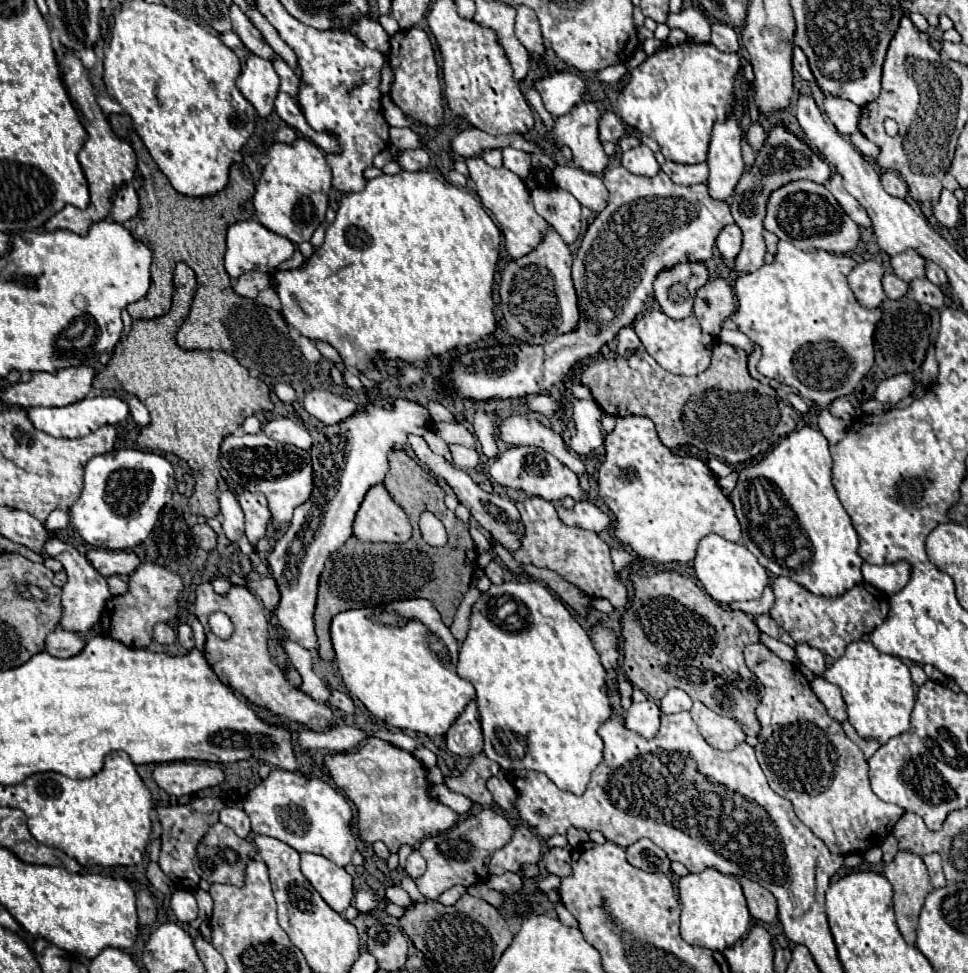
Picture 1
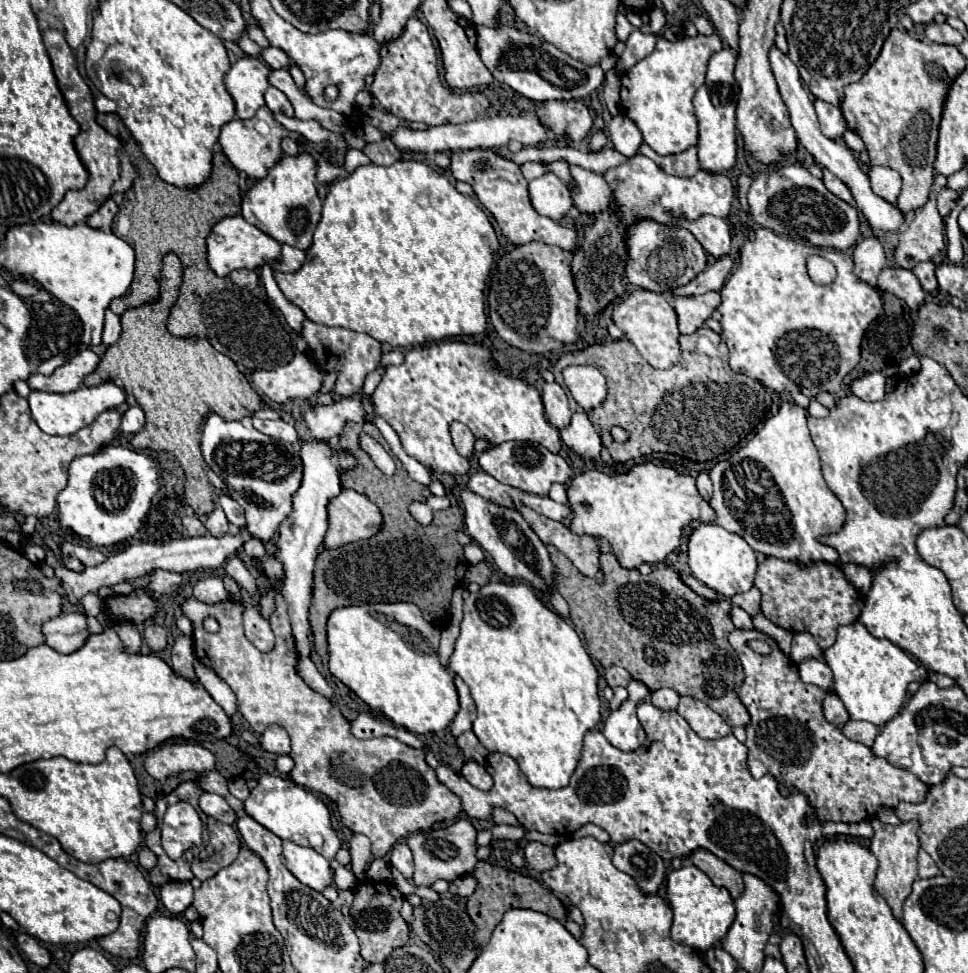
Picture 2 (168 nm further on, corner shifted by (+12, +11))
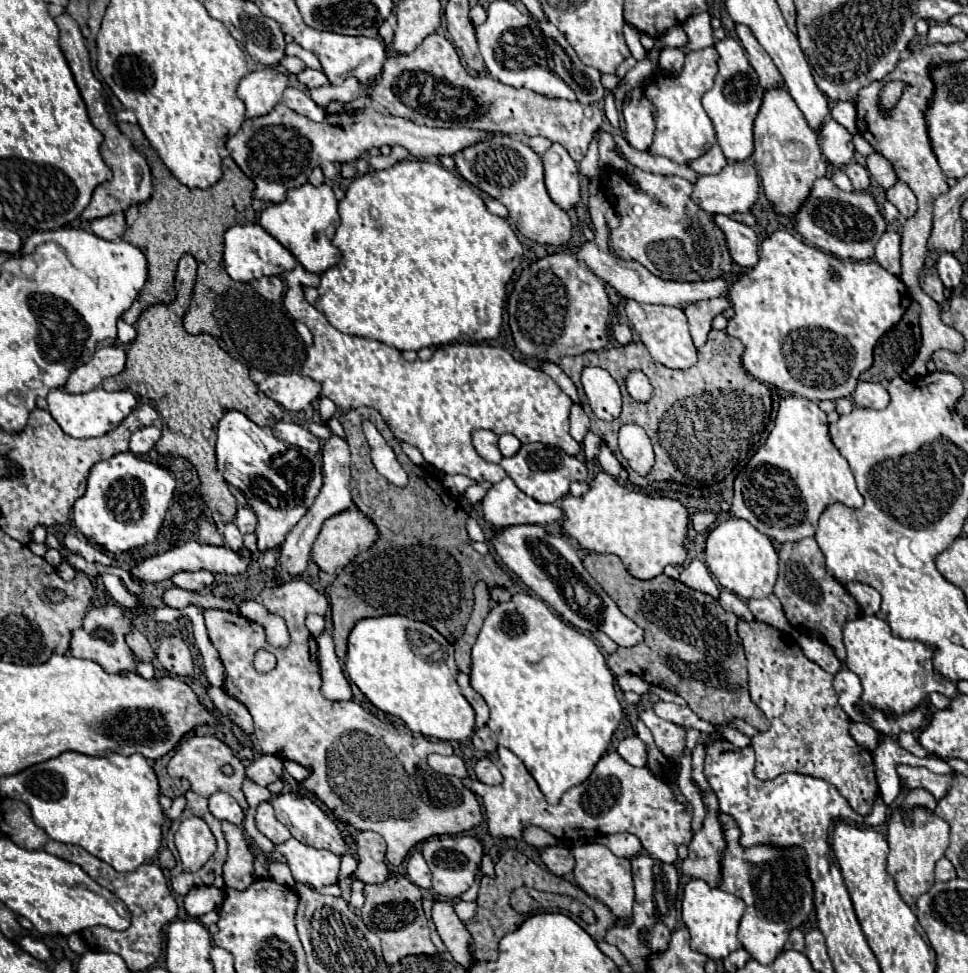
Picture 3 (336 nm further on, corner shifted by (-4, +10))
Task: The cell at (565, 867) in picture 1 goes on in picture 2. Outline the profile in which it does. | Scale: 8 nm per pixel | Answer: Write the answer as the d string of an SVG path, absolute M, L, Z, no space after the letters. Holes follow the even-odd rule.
M528 843L524 847L524 857L528 861L528 865L532 869L536 869L538 873L544 873L548 869L556 867L556 857L554 857L554 849L546 847L542 843Z

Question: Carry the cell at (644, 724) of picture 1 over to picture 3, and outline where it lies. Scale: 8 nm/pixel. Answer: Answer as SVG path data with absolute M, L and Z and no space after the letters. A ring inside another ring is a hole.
M628 736L624 738L616 752L626 760L630 762L632 766L644 766L646 760L648 760L648 746L638 738L638 736Z

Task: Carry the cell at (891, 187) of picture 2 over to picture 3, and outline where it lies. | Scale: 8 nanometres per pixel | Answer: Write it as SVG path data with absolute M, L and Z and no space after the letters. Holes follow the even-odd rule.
M898 180L892 188L886 190L886 198L900 210L902 216L912 216L916 212L916 196L910 190L910 186L902 180Z

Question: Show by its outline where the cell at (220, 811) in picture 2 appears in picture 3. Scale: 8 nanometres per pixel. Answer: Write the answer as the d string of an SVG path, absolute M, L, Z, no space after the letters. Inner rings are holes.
M224 792L212 794L208 798L208 806L210 806L210 812L218 820L228 820L228 822L232 822L236 826L242 826L244 812L242 812L242 808L238 806L238 802L230 794L224 794Z

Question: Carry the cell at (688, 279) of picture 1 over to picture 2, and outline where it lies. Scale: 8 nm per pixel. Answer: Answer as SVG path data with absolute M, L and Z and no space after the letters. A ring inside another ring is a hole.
M640 219L636 225L628 225L628 265L626 277L630 283L666 295L676 287L690 283L706 265L708 255L696 237L678 225L660 225L652 219Z

